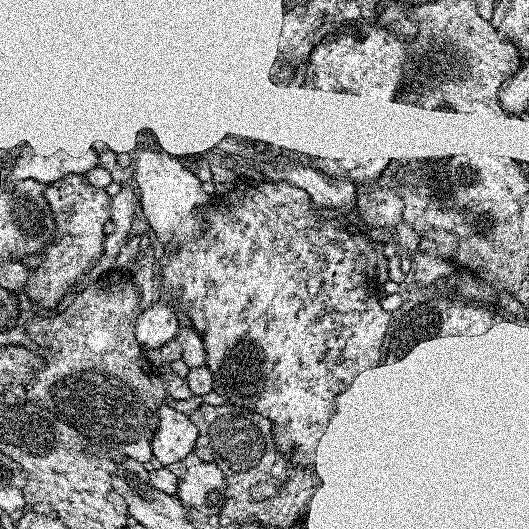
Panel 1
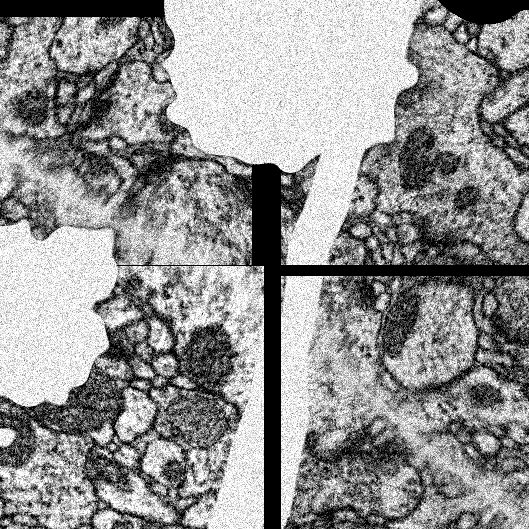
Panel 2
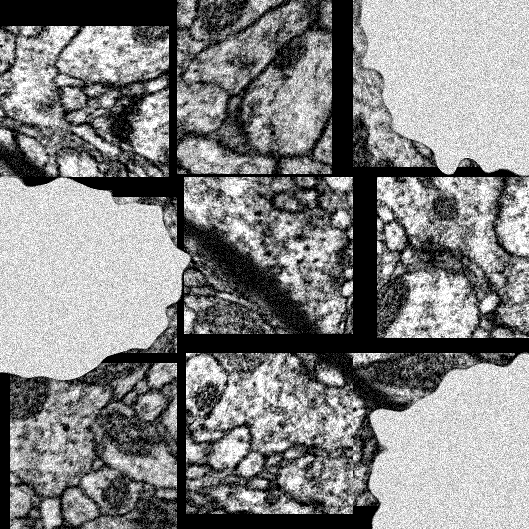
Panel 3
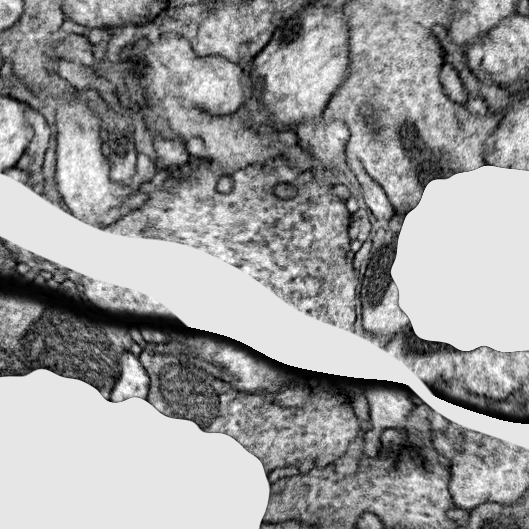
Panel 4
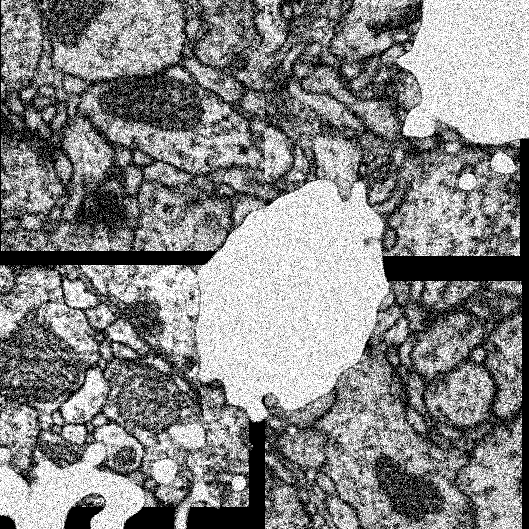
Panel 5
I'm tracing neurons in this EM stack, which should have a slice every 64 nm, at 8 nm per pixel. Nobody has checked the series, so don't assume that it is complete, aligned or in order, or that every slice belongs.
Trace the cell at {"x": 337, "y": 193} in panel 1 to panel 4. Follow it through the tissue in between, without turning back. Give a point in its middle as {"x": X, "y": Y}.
{"x": 225, "y": 140}

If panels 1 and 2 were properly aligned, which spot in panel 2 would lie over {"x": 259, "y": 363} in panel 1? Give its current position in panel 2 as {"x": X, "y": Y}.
{"x": 231, "y": 355}

